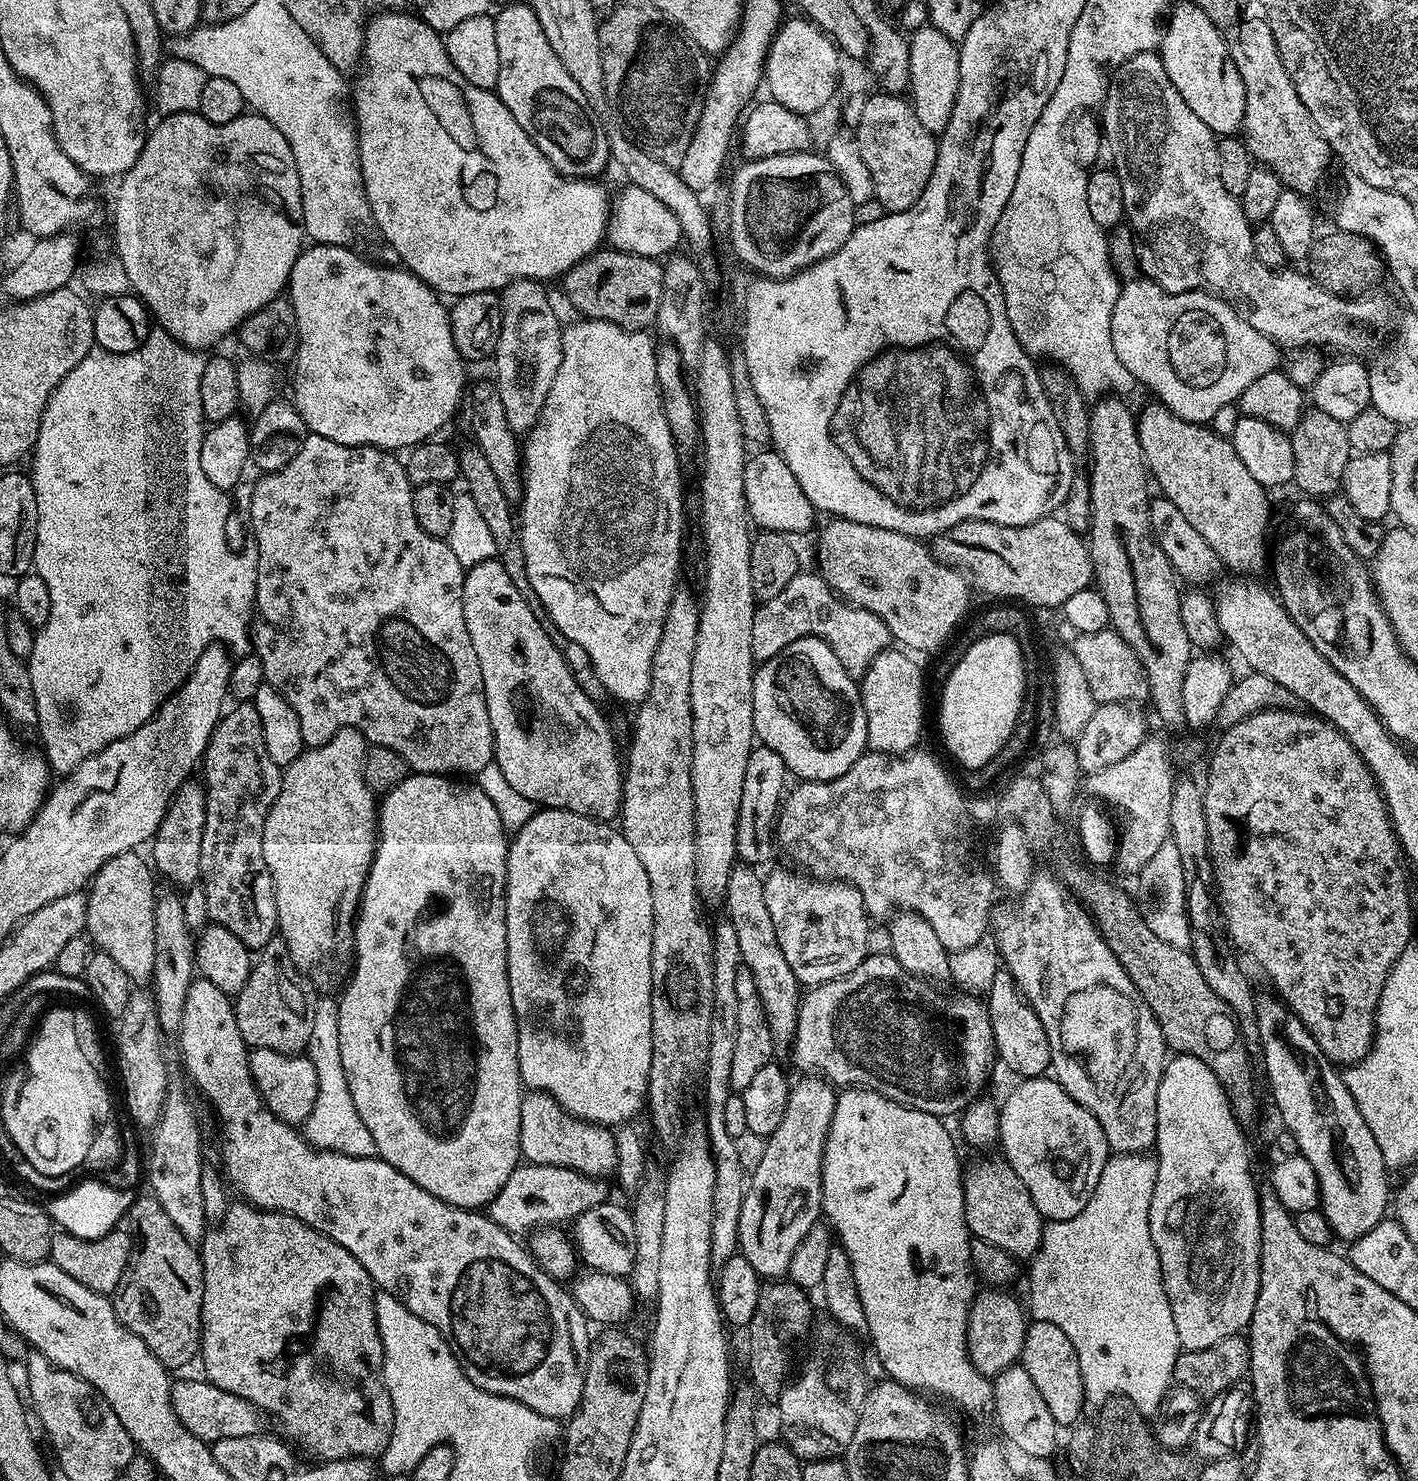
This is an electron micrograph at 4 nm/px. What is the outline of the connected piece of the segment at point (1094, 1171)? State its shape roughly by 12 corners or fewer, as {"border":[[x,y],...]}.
{"border":[[1055,1078],[999,1105],[1003,1159],[1045,1221],[1082,1214],[1110,1149]]}

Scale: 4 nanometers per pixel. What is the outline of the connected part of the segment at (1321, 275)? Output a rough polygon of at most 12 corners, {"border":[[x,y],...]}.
{"border":[[1319,235],[1307,275],[1345,299],[1371,293],[1383,257],[1365,236]]}

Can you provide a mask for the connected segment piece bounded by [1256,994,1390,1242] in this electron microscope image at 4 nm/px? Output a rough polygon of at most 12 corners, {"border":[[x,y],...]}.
{"border":[[1256,996],[1264,1076],[1333,1237],[1385,1219],[1390,1170],[1343,1075]]}

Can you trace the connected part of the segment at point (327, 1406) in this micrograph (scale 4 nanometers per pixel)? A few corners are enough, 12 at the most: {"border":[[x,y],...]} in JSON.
{"border":[[287,1212],[199,1241],[199,1363],[317,1461],[394,1430],[370,1274]]}

